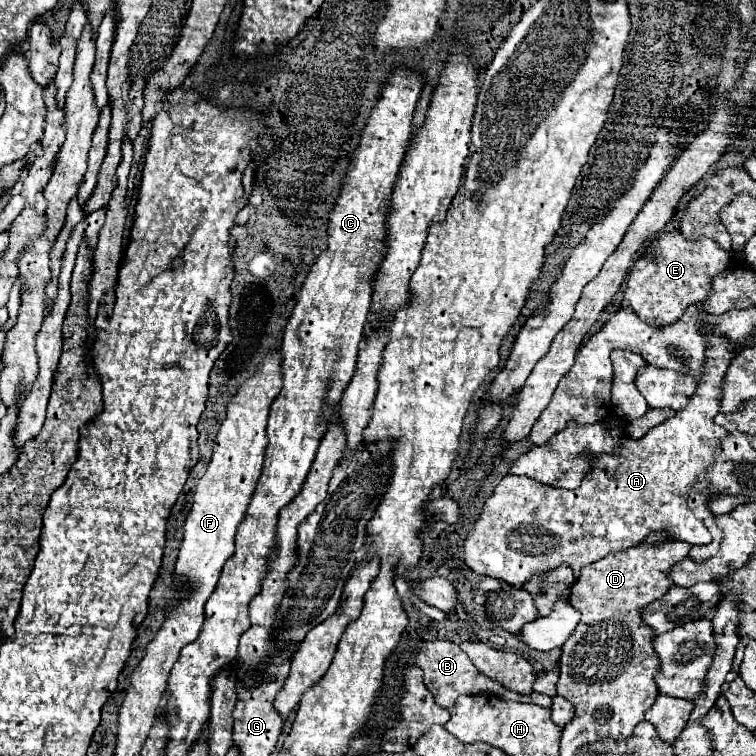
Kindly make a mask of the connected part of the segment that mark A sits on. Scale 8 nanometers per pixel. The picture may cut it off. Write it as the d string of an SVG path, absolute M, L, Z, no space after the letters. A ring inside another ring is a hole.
M710 325L702 327L700 331L708 337L702 381L698 383L690 403L674 417L648 431L642 439L624 437L624 441L614 449L612 455L596 455L590 461L590 471L584 475L580 487L574 491L542 487L532 479L514 475L506 475L498 483L464 541L464 563L474 573L520 587L526 583L526 579L530 579L530 575L536 575L538 571L550 571L550 567L558 567L558 563L568 563L574 571L574 577L578 577L582 567L586 567L588 563L642 543L650 531L666 529L678 541L686 541L690 545L706 545L712 541L710 531L688 509L688 491L694 485L698 471L714 463L714 447L726 435L724 427L718 427L714 423L714 415L720 413L722 379L730 365L734 343L730 343L730 339L726 337L714 335Z

